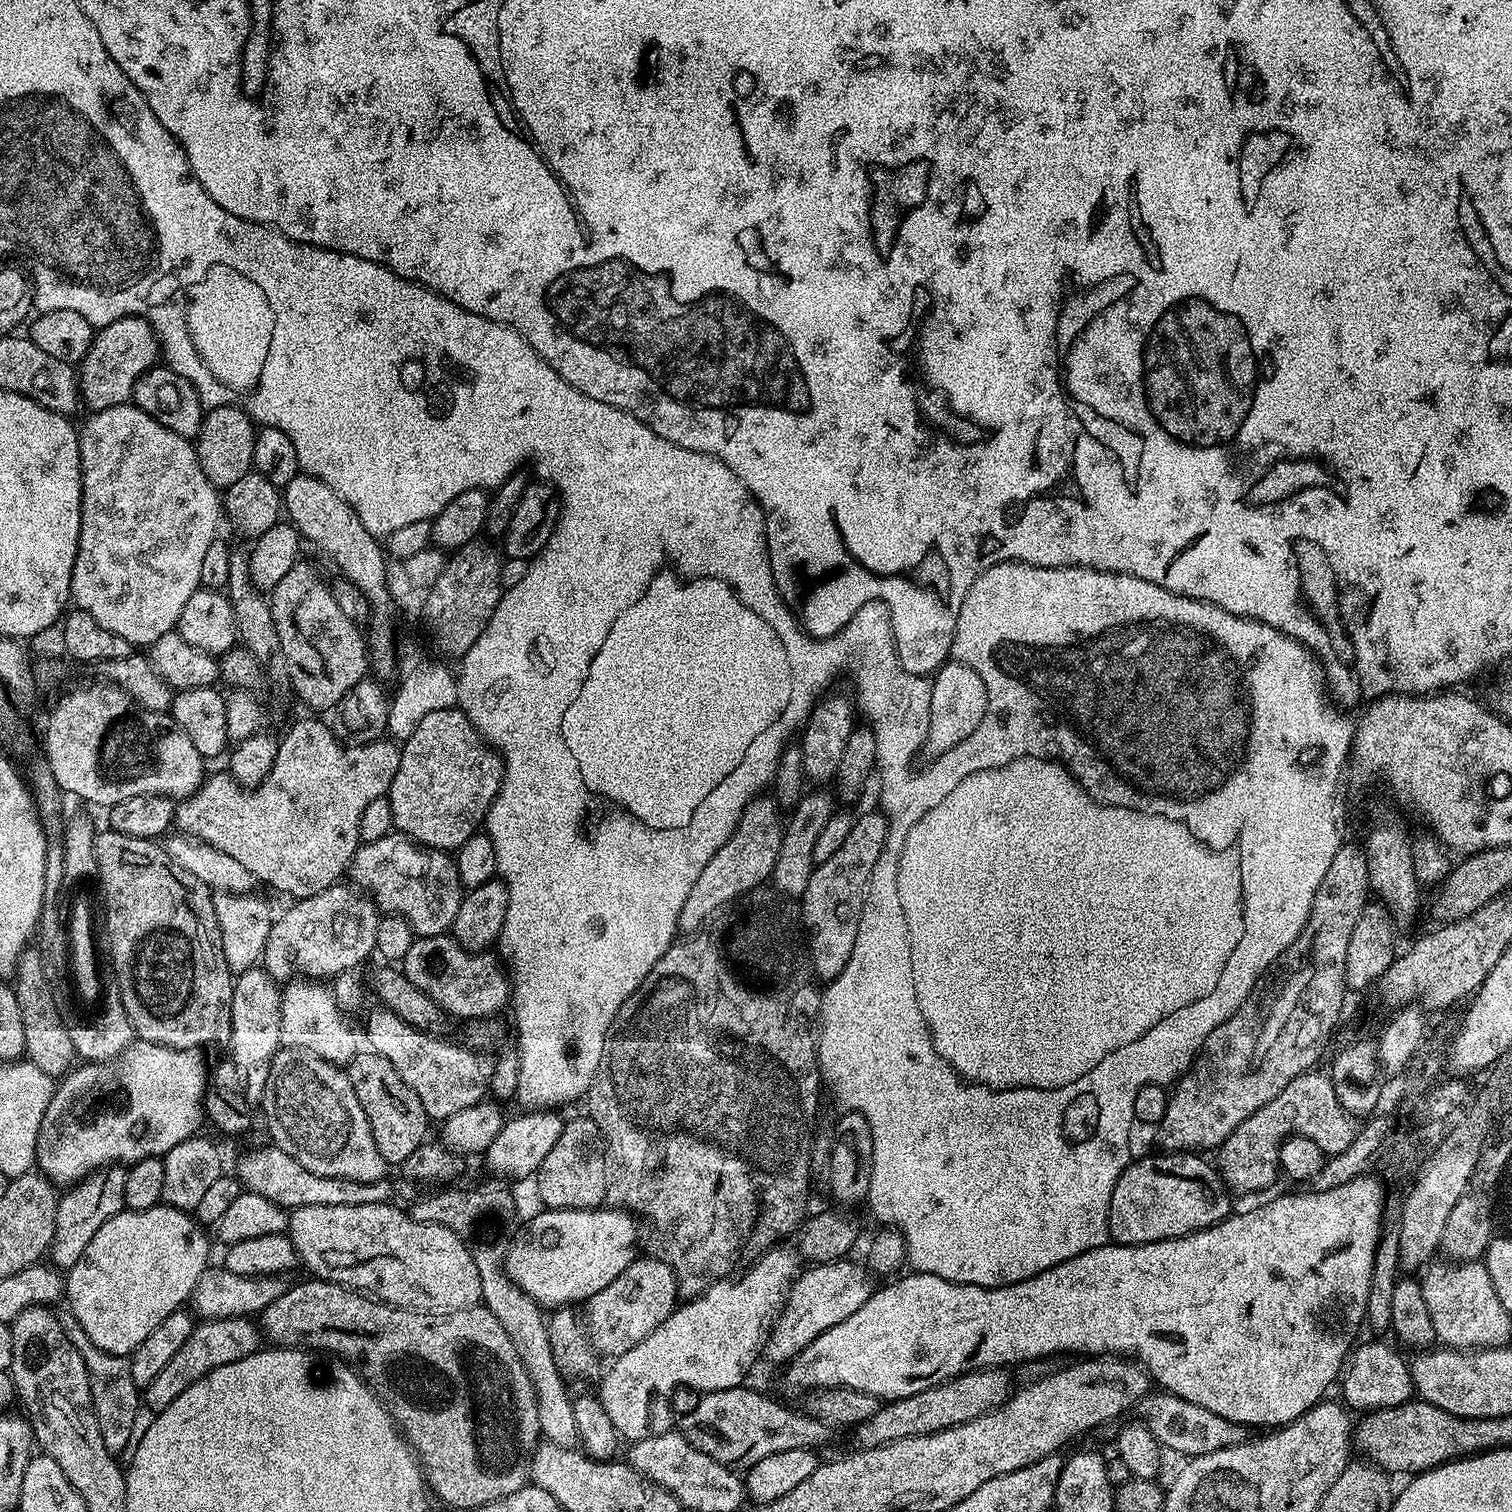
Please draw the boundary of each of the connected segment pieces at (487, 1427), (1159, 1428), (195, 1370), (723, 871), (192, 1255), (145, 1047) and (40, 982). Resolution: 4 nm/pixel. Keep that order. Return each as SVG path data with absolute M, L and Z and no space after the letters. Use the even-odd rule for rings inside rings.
M319 1278L307 1279L301 1284L294 1285L293 1288L292 1285L285 1287L282 1298L274 1298L274 1302L270 1302L270 1306L266 1306L266 1310L259 1313L258 1320L262 1325L263 1335L267 1339L269 1336L272 1339L269 1341L276 1346L315 1350L320 1354L337 1352L340 1355L337 1357L341 1361L347 1362L355 1368L367 1380L378 1399L383 1402L384 1407L395 1420L396 1427L408 1437L409 1444L416 1449L416 1455L420 1457L431 1489L437 1497L440 1495L452 1508L471 1510L474 1506L482 1506L486 1502L506 1498L506 1494L514 1494L514 1490L522 1490L533 1479L532 1458L536 1455L536 1449L542 1440L540 1407L538 1406L536 1390L532 1385L530 1374L522 1362L520 1352L504 1329L504 1324L498 1318L494 1318L494 1314L490 1314L488 1308L483 1306L455 1310L397 1308L391 1304L385 1304L363 1291L346 1288L342 1284L332 1284L328 1280Z
M1163 1390L1149 1391L1143 1396L1138 1405L1139 1415L1145 1424L1151 1428L1158 1442L1168 1451L1181 1452L1184 1458L1210 1454L1219 1448L1229 1448L1235 1444L1242 1444L1249 1439L1250 1432L1243 1423L1236 1423L1220 1416L1214 1410L1206 1410L1181 1396Z
M231 1316L221 1320L205 1319L197 1323L196 1329L186 1338L186 1343L170 1358L161 1372L142 1390L142 1400L145 1405L153 1408L158 1413L166 1410L178 1394L186 1390L186 1386L194 1386L198 1378L210 1374L218 1366L226 1366L230 1362L245 1360L250 1354L254 1354L261 1347L262 1332L255 1319L246 1316ZM204 1323L204 1324L203 1324Z
M761 794L751 800L726 846L722 846L722 850L718 850L718 854L706 862L706 870L702 870L698 882L694 882L690 898L682 902L678 921L681 933L691 934L703 928L717 912L744 893L761 887L771 877L784 837L785 821L782 816L780 820L779 812L782 812L781 805L771 795Z
M157 1206L150 1210L119 1212L114 1218L102 1222L98 1234L90 1238L90 1246L66 1272L66 1301L76 1315L76 1324L102 1350L115 1356L131 1357L132 1352L170 1314L181 1311L191 1301L192 1292L198 1286L202 1274L210 1267L208 1255L212 1248L208 1245L205 1229L195 1215L180 1208Z
M137 1039L115 1060L84 1062L81 1068L73 1067L56 1084L56 1093L42 1118L36 1147L39 1171L57 1186L71 1186L97 1168L131 1166L142 1158L163 1157L178 1142L197 1135L201 1131L200 1120L202 1124L205 1119L204 1094L210 1087L208 1068L200 1055L190 1048L171 1048Z
M36 946L26 947L18 958L14 973L18 1010L22 1014L22 1026L26 1030L24 1056L46 1075L60 1078L73 1067L74 1061L72 1059L76 1060L78 1055L70 1040L68 1028L63 1024L58 1008L54 1004L54 998L51 997L51 992L47 988L39 952Z

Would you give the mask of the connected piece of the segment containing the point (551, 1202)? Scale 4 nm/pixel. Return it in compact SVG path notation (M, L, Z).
M590 1118L565 1123L554 1150L546 1154L540 1171L535 1173L536 1188L545 1209L598 1208L605 1203L610 1183L610 1157L606 1151L604 1135Z

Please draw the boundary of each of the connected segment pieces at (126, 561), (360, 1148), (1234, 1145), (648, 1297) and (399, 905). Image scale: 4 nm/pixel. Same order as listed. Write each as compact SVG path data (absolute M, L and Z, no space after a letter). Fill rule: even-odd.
M135 403L119 404L110 406L110 410L92 412L89 420L79 425L80 434L80 457L82 458L82 486L84 494L82 496L82 530L80 531L80 549L74 560L74 574L72 575L72 598L71 603L77 609L90 618L98 621L98 626L103 626L110 630L110 634L118 634L118 638L126 638L134 646L151 646L158 642L167 632L173 631L180 623L180 615L190 602L190 598L201 587L202 562L206 555L206 550L210 547L210 542L218 538L216 532L220 528L220 516L222 520L222 496L213 484L202 474L202 466L198 462L196 445L192 440L182 438L174 434L162 422L150 418Z
M281 1047L279 1054L272 1059L270 1066L270 1083L264 1088L262 1097L264 1103L264 1116L268 1119L268 1132L272 1135L271 1143L280 1148L294 1162L299 1162L301 1166L306 1166L310 1174L322 1174L330 1178L342 1178L343 1180L353 1180L354 1182L374 1182L375 1180L385 1179L386 1165L382 1154L378 1154L378 1146L374 1146L374 1134L370 1130L370 1122L366 1118L366 1110L362 1110L362 1102L358 1102L358 1094L354 1094L354 1086L350 1082L347 1071L341 1065L326 1062L326 1058L318 1058L313 1052L303 1052L300 1048Z
M1320 1070L1304 1072L1278 1098L1270 1098L1266 1106L1250 1114L1224 1140L1218 1149L1218 1171L1233 1193L1260 1192L1275 1182L1276 1175L1281 1175L1280 1152L1289 1136L1309 1136L1322 1145L1325 1153L1341 1152L1356 1140L1356 1121L1354 1112L1340 1101L1331 1075L1323 1076Z
M653 1255L654 1257L643 1256L632 1260L630 1266L626 1266L626 1270L622 1270L622 1274L618 1274L618 1278L614 1278L614 1282L610 1282L610 1286L606 1286L606 1290L598 1290L598 1294L594 1294L586 1304L586 1308L588 1308L586 1322L590 1335L593 1341L605 1353L608 1351L609 1357L612 1358L626 1354L626 1350L634 1350L634 1346L638 1346L638 1342L642 1342L646 1338L646 1334L658 1330L658 1326L662 1326L662 1322L666 1322L666 1318L678 1306L678 1299L676 1300L678 1281L675 1270L663 1258L657 1258L655 1255Z
M395 830L386 838L360 844L352 859L350 880L355 887L374 894L376 907L381 913L406 918L417 936L445 935L454 918L458 918L458 910L466 895L456 861L447 851L417 844Z

